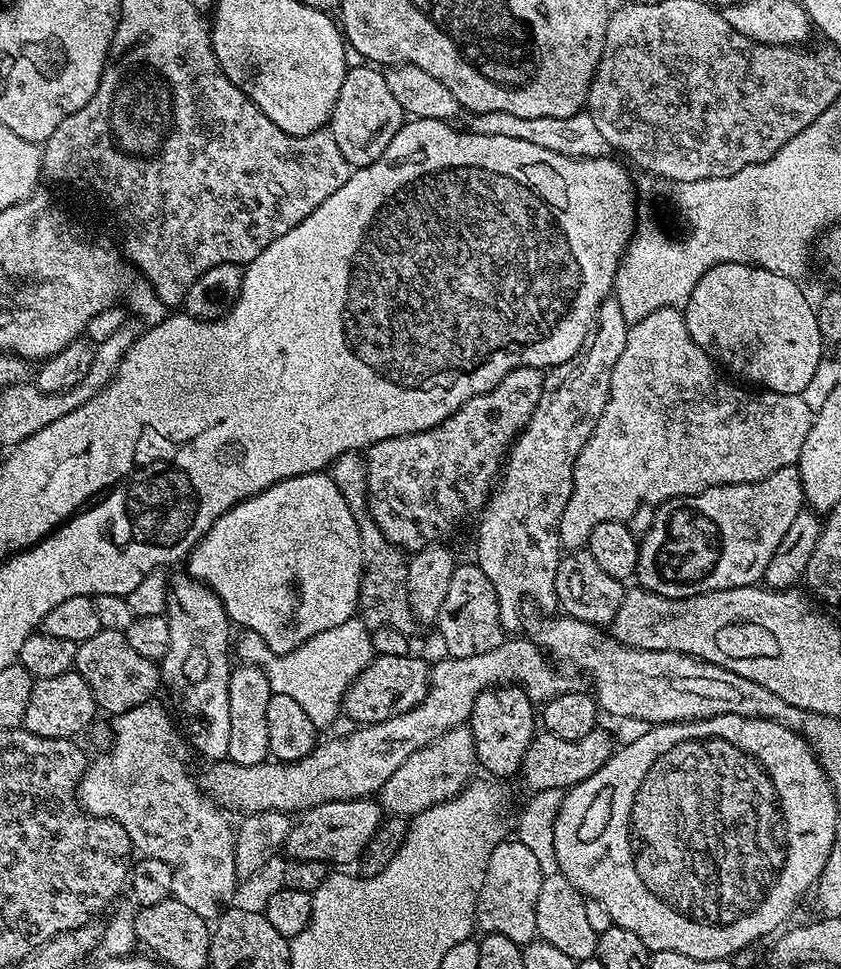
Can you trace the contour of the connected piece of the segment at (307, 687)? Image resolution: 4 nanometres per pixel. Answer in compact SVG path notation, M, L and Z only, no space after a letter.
M353 618L342 622L342 626L314 634L314 638L296 647L300 652L300 686L284 686L284 690L294 698L294 702L298 702L298 706L302 706L302 710L306 710L310 722L314 722L317 729L324 730L327 724L335 722L336 715L341 715L346 690L372 662L371 638L368 625Z

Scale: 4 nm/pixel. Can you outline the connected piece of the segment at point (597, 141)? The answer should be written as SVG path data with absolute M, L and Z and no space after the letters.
M581 110L570 118L518 118L505 112L482 112L471 117L471 131L480 136L501 136L502 138L518 138L522 142L534 142L534 146L542 146L546 150L554 150L563 156L591 158L607 156L610 149L606 138L598 130L594 118L586 110Z

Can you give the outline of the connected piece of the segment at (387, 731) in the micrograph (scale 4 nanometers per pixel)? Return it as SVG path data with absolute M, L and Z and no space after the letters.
M531 638L523 639L505 639L504 643L499 644L494 650L490 650L487 654L474 654L474 658L448 656L437 664L433 663L428 674L426 698L418 706L406 710L406 714L386 718L386 722L353 727L351 729L353 732L345 740L317 743L309 756L295 762L265 762L247 768L238 766L233 760L227 758L215 761L209 767L212 769L205 774L204 780L202 779L203 787L213 804L229 813L240 812L239 814L270 810L299 814L307 808L313 808L331 800L363 800L375 797L386 782L386 778L390 778L390 774L394 774L394 770L398 770L398 766L402 766L402 762L406 762L406 758L410 758L414 750L422 750L422 746L442 738L442 734L467 725L468 715L474 710L478 694L482 694L488 688L519 686L533 702L552 700L560 692L573 691L574 684L571 678L566 673L559 672L559 670L564 670L549 659L544 649L535 644Z

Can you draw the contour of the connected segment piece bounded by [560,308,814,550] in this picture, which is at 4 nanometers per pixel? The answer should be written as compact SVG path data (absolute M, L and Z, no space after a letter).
M659 308L654 310L654 314L646 314L646 318L629 327L626 346L622 349L622 358L618 358L618 366L614 366L614 374L610 378L610 398L606 402L606 410L602 410L602 418L598 418L586 446L582 446L578 454L576 467L572 469L572 493L570 502L566 502L566 510L562 514L560 523L561 545L568 550L583 549L590 538L590 530L594 530L599 523L615 520L631 521L632 515L645 505L659 506L666 500L674 499L675 496L696 496L702 490L714 486L753 484L778 470L793 467L802 454L802 442L806 442L806 434L810 434L812 429L813 415L810 406L806 406L803 395L749 390L729 379L718 367L717 361L702 351L690 338L690 330L686 330L684 314L680 308Z

